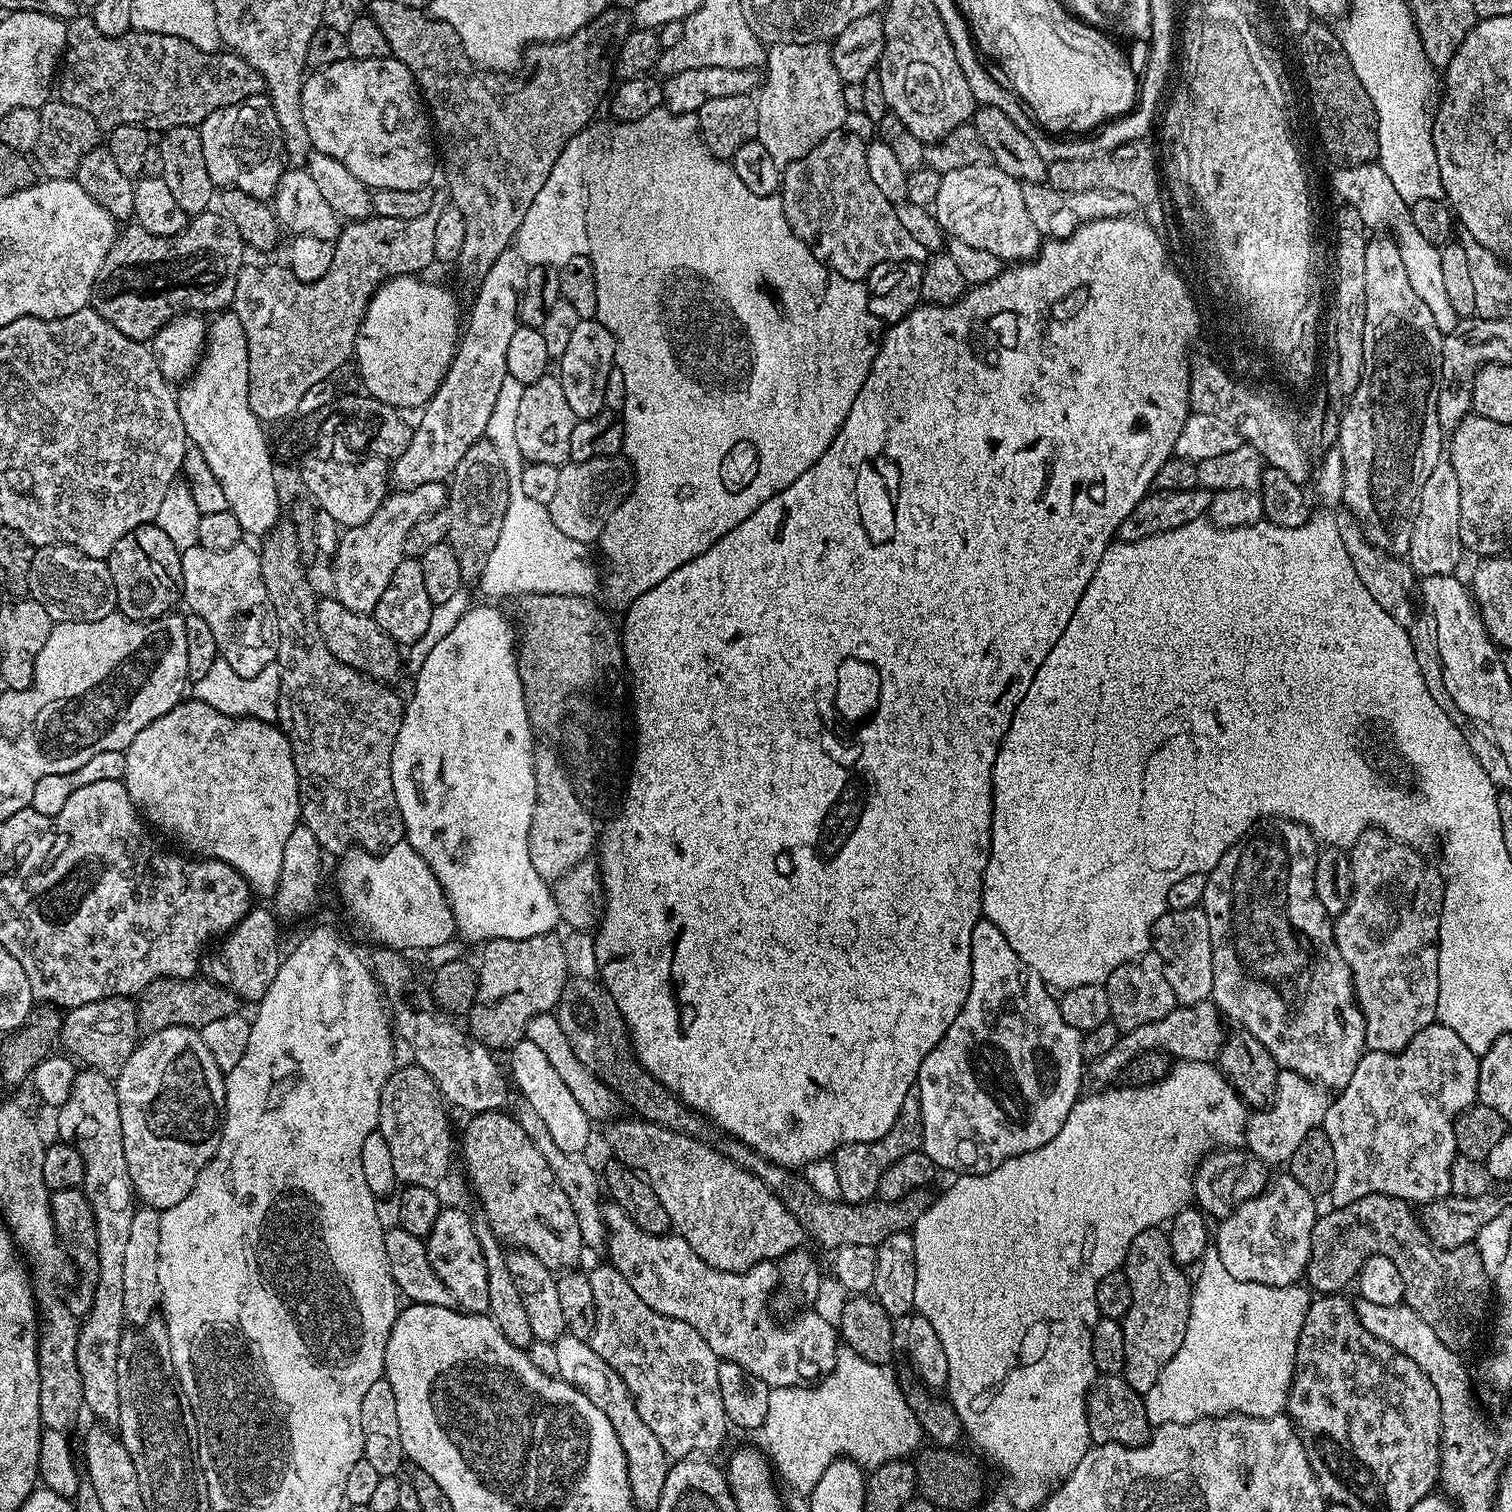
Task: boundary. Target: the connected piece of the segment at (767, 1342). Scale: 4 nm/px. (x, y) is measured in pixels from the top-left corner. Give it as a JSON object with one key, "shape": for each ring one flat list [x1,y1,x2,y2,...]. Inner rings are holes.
{"shape":[[608,1202,603,1205,604,1209,604,1225,608,1227,608,1242,606,1245,607,1259,618,1270,618,1274,622,1274,622,1278,626,1278,626,1282,630,1282,634,1294,638,1294,638,1298,642,1298,642,1302,646,1302,646,1306,650,1306,654,1310,658,1310,663,1316,670,1318,678,1318,682,1322,686,1322,690,1326,694,1326,694,1330,698,1330,698,1334,702,1334,702,1338,706,1338,706,1342,710,1345,710,1350,714,1350,714,1354,719,1356,721,1361,729,1360,738,1366,742,1366,742,1370,750,1370,750,1374,754,1374,754,1378,762,1378,762,1382,766,1382,768,1387,774,1388,794,1388,797,1385,808,1386,813,1382,819,1381,830,1372,835,1372,838,1363,838,1355,836,1356,836,1344,838,1345,838,1332,832,1324,824,1316,812,1312,816,1310,804,1310,801,1316,793,1318,789,1324,779,1324,774,1317,768,1313,768,1299,772,1296,772,1291,777,1291,780,1275,776,1269,775,1263,755,1264,750,1270,745,1272,723,1272,722,1270,714,1270,710,1266,706,1266,706,1262,702,1262,702,1258,698,1258,698,1254,694,1254,694,1250,690,1250,690,1246,685,1242,679,1234,661,1234,659,1232,647,1232,642,1230,626,1215,626,1213,614,1203]]}

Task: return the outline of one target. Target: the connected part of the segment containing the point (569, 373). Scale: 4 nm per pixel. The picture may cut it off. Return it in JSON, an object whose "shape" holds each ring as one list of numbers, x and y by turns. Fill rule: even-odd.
{"shape":[[581,320,574,326,574,334,566,346,566,354,558,358,558,375,562,382,562,391,566,394,566,403,574,410,577,420,590,418,605,411,606,378,616,362,616,339,612,332,599,320]]}

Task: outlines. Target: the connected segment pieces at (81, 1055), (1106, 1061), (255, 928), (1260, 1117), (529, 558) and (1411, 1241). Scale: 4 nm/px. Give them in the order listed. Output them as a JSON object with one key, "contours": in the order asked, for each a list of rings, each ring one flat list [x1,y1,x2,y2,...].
{"contours":[[[111,996,98,1002,86,1002,86,1006,67,1009,62,1016,59,1043,62,1048,64,1044,63,1051,81,1065,94,1068,103,1076,115,1078,122,1074,126,1058,130,1058,136,1049,139,1026,136,1004,126,996]],[[1205,1002,1194,1005,1178,1006,1166,1018,1158,1018,1154,1022,1146,1022,1146,1026,1138,1026,1125,1032,1118,1038,1114,1050,1102,1054,1102,1058,1091,1061,1084,1073,1084,1084,1089,1093,1099,1092,1121,1079,1125,1066,1138,1054,1143,1052,1166,1052,1169,1057,1180,1060,1215,1061,1220,1055,1226,1035,1225,1021,1215,1003]],[[260,906,253,907,251,912,239,920,232,931,223,937,224,943,224,968,228,971,226,987,241,1001,258,1002,270,990,270,982,274,982,274,974,278,974,278,966,282,959,280,944,276,941,276,935,280,928,277,917,271,911]],[[1281,1071,1276,1080,1276,1100,1259,1114,1248,1117,1247,1151,1269,1166,1287,1165,1294,1150,1298,1150,1298,1146,1302,1146,1307,1136,1323,1125,1329,1103,1329,1093,1319,1084,1313,1084,1296,1072]],[[510,374,506,382,502,382,502,391,498,394,498,402,494,402,494,410,490,413,490,422,484,431,491,444,498,446,498,455,502,457,502,466,506,466,508,483,512,485,510,502,506,506,506,518,502,518,502,530,498,530,498,543,490,550,490,562,486,562,486,570,482,570,478,581,488,596,504,596,514,594,566,594,567,596,595,597,602,584,602,576,592,565,589,545,578,542,574,538,566,538,548,513,548,505,534,502,526,498,526,490,519,484,520,475,526,463,524,455,518,450,515,425,518,405,522,399,522,382,518,382]],[[1370,1194,1366,1198,1358,1198,1354,1202,1350,1202,1344,1208,1333,1207,1332,1212,1328,1212,1319,1217,1312,1231,1312,1253,1308,1259,1308,1270,1306,1273,1306,1284,1309,1289,1315,1290,1320,1294,1340,1294,1345,1291,1344,1287,1351,1285,1355,1281,1356,1276,1360,1272,1360,1267,1364,1265,1364,1257,1366,1256,1385,1256,1394,1262,1394,1266,1398,1266,1398,1270,1402,1270,1402,1282,1406,1282,1406,1294,1404,1295,1404,1303,1409,1304,1411,1308,1418,1314,1418,1318,1423,1318,1429,1326,1434,1329,1434,1334,1438,1334,1438,1338,1442,1338,1442,1342,1446,1342,1446,1346,1457,1350,1464,1350,1464,1347,1471,1342,1476,1336,1476,1327,1484,1320,1484,1311,1488,1308,1488,1296,1490,1300,1490,1275,1483,1268,1482,1258,1479,1256,1479,1250,1472,1244,1463,1244,1457,1248,1437,1248,1435,1244,1429,1242,1424,1235,1424,1225,1412,1211,1413,1205,1406,1200,1399,1200,1393,1196,1386,1194]]]}

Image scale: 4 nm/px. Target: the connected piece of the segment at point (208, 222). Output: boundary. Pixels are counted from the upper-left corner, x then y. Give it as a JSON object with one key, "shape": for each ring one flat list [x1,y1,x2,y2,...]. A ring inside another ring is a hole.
{"shape":[[219,210,200,212,197,216,191,217,186,227,176,236,151,236,148,231,141,228,139,224,135,222,129,223,127,226,119,229,115,242,110,246,110,254,106,254,106,262,102,262,102,270,98,270,98,278,92,288,90,307,95,310,99,316,106,318,106,322,110,322,110,326,114,326,114,330,126,334,126,338,141,342,151,341,152,337,156,335,156,331,160,329,162,325,169,324,175,316,209,314,208,312,216,314,221,310,227,309,234,298,238,274,242,271,246,263,244,252,246,253,246,245,242,234,238,234,237,228,234,227,234,222,230,222,230,218,226,218,224,213]]}

